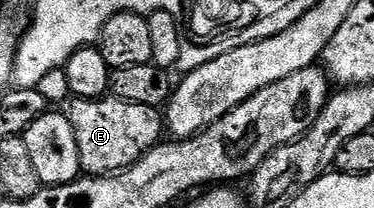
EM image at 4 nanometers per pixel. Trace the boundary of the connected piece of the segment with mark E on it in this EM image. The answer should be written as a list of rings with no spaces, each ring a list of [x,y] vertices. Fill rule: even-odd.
[[[75,99],[70,104],[69,118],[77,137],[77,153],[88,176],[113,175],[132,167],[144,153],[165,135],[165,115],[160,108],[133,105],[124,99]]]

